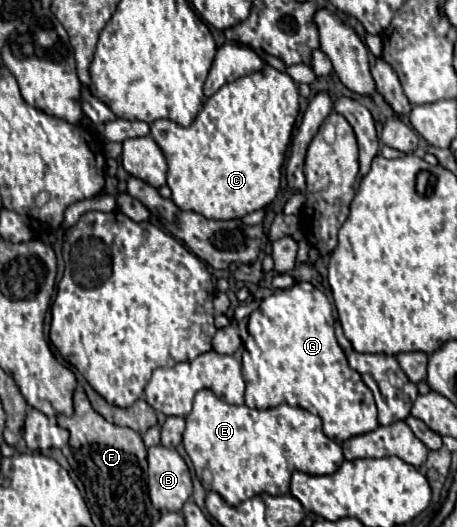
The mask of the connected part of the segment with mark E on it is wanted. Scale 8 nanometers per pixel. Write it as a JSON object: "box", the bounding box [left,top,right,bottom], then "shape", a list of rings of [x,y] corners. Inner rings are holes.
{"box":[183,389,345,507],"shape":[[[203,389],[195,395],[193,411],[185,417],[185,421],[187,427],[183,431],[183,445],[195,467],[197,477],[207,492],[217,491],[233,507],[261,493],[289,493],[289,479],[295,469],[309,475],[329,475],[335,473],[337,465],[345,461],[341,447],[329,437],[325,437],[325,433],[321,431],[321,419],[309,411],[303,411],[301,407],[277,405],[273,409],[253,411],[247,405],[229,405],[221,401],[213,391]]]}

